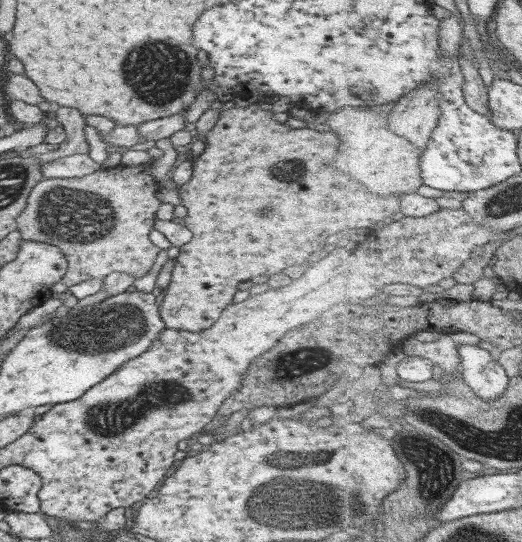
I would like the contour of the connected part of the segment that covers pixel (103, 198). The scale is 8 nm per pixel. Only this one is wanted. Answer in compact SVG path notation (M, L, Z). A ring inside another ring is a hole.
M140 164L133 167L115 166L110 169L96 169L90 174L84 176L72 177L72 178L50 178L42 179L38 181L29 192L26 198L26 206L22 209L22 212L16 217L16 230L19 232L22 241L38 241L46 244L56 245L63 252L65 259L67 260L66 272L62 275L60 282L64 286L72 286L79 282L84 282L90 278L103 278L114 272L121 272L125 274L131 274L135 278L140 278L144 274L148 274L148 270L152 264L156 254L161 250L156 247L148 239L148 232L153 228L153 222L155 221L155 212L159 207L159 200L156 198L155 192L159 186L154 182L152 176L149 175L149 164Z

